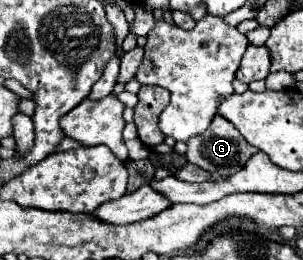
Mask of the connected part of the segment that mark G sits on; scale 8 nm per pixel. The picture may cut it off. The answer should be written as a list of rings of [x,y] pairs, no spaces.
[[[215,116],[203,134],[187,140],[187,160],[205,172],[229,176],[239,172],[257,152],[223,116]]]

